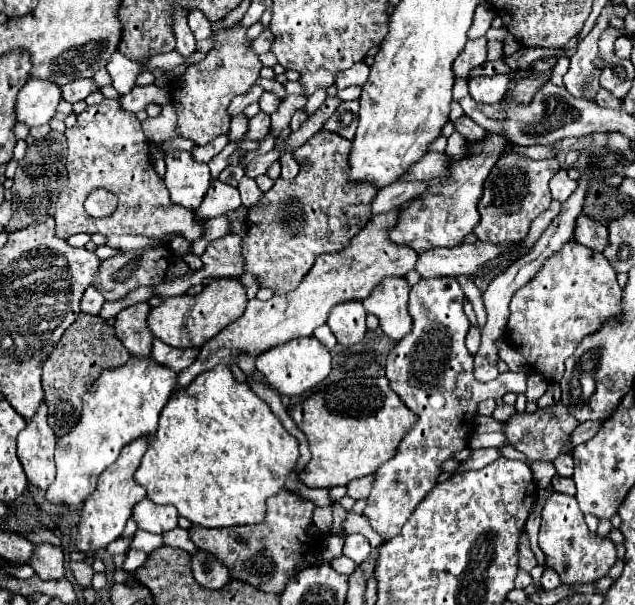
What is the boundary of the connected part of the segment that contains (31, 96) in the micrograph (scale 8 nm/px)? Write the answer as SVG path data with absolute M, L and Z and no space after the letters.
M28 80L18 92L16 120L30 128L42 126L56 114L60 98L60 86L48 80Z

